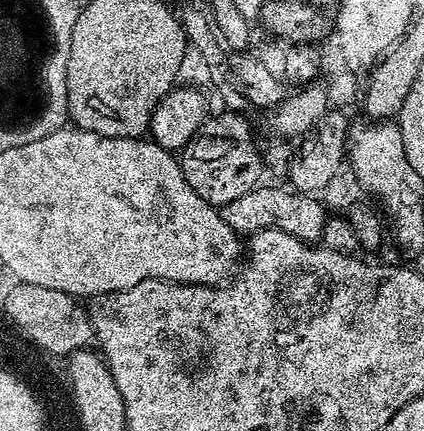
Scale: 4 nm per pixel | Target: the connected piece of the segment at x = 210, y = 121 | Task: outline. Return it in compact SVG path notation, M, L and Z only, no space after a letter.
M221 111L218 117L210 116L180 150L183 179L187 179L191 191L208 205L220 207L231 203L231 199L240 199L247 191L256 189L262 180L262 150L245 117L236 111Z

